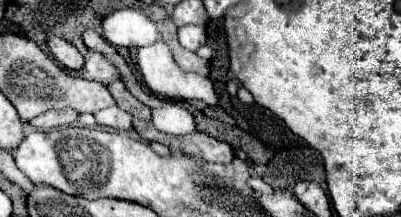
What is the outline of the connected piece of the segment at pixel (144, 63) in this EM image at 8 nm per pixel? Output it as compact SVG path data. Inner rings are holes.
M156 42L152 46L138 48L138 66L140 66L146 86L156 96L164 96L164 98L172 98L172 100L202 100L208 106L214 106L218 102L210 78L204 74L194 74L194 72L182 70L176 64L176 60L172 58L172 52L164 42Z

